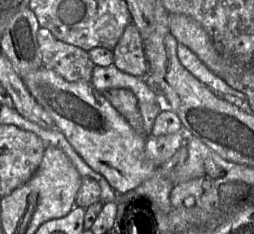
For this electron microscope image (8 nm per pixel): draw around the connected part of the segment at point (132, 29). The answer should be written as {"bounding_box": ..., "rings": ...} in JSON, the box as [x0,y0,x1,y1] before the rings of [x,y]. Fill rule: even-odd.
{"bounding_box":[114,22,148,77],"rings":[[[134,22],[128,24],[114,50],[114,65],[122,72],[137,77],[146,77],[148,62],[143,39]]]}

